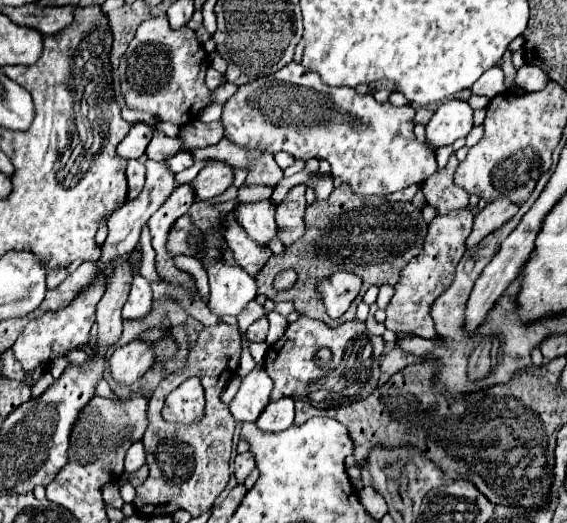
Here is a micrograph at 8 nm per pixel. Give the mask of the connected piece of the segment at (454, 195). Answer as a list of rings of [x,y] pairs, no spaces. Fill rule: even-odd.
[[[452,155],[444,169],[436,171],[432,177],[428,177],[422,185],[422,193],[426,197],[426,203],[436,209],[438,215],[446,215],[454,209],[468,207],[468,193],[454,185],[452,175],[458,167],[456,155]]]

